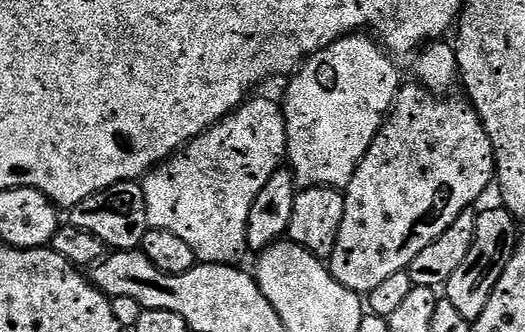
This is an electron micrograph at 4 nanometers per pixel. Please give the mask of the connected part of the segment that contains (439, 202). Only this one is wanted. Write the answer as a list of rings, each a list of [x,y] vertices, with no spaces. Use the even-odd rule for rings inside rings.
[[[412,83],[397,91],[386,122],[381,125],[370,149],[366,149],[354,177],[343,192],[342,229],[338,229],[336,244],[326,264],[341,285],[361,297],[378,289],[378,285],[393,273],[407,271],[410,261],[414,261],[430,241],[442,237],[442,233],[458,221],[461,213],[473,206],[475,199],[482,198],[484,190],[493,186],[496,177],[490,137],[471,103],[463,98],[439,99],[427,91],[427,86],[424,87]]]

